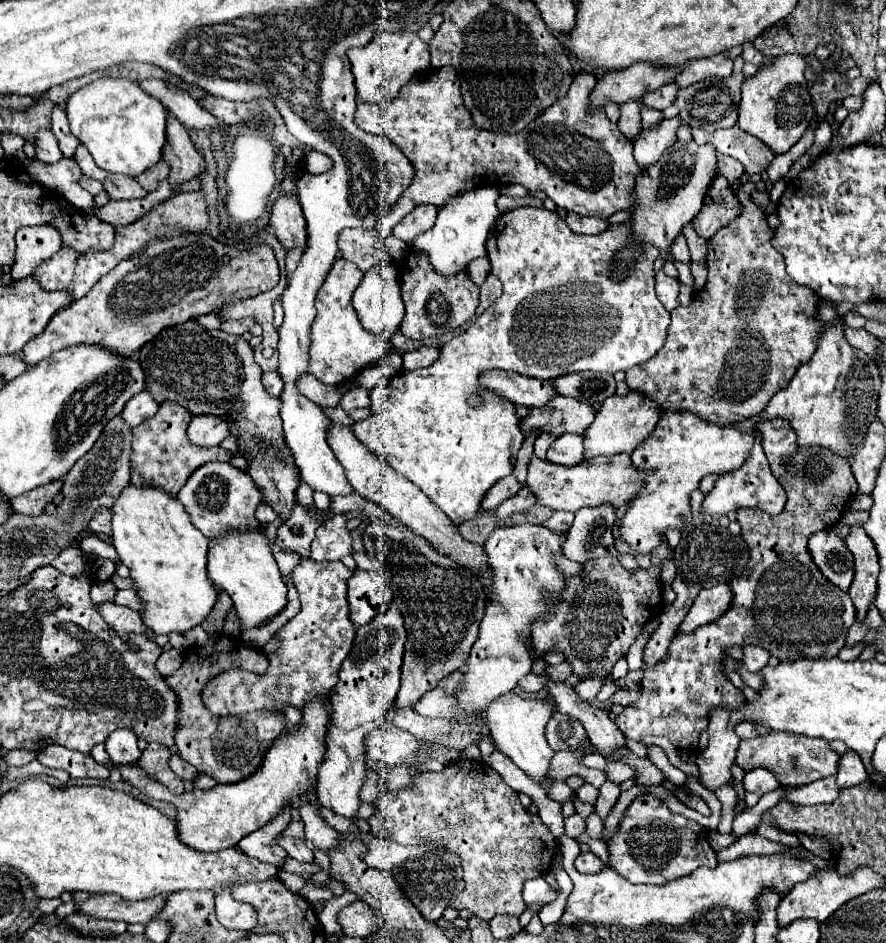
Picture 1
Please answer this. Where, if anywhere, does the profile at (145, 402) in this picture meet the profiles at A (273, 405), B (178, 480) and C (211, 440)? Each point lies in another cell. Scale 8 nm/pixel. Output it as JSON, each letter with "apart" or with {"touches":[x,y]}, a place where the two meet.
{"A":{"touches":[151,395]},"B":{"touches":[148,418]},"C":"apart"}

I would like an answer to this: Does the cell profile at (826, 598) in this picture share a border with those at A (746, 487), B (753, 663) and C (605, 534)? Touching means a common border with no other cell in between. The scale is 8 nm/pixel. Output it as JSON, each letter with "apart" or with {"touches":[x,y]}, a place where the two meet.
{"A":{"touches":[776,479]},"B":{"touches":[760,647]},"C":"apart"}

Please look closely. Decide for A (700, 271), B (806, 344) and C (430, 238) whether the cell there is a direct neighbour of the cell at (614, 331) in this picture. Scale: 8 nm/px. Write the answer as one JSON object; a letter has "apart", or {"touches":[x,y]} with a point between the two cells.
{"A":"apart","B":{"touches":[658,350]},"C":{"touches":[489,234]}}

